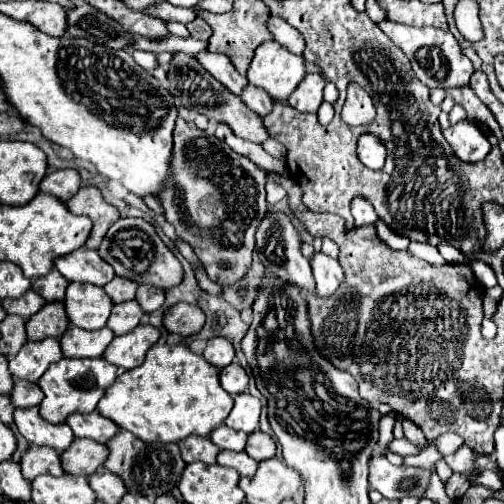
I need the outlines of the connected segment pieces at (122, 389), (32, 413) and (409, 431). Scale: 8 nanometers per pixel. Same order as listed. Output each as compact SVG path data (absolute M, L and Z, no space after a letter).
M179 343L153 345L143 365L115 379L99 401L97 411L145 443L177 443L189 435L211 433L225 421L231 407L231 395L219 385L219 369L189 351L185 343Z
M29 407L29 409L17 409L15 411L15 425L19 433L33 445L39 443L63 443L63 445L47 445L57 449L57 453L63 453L75 439L73 431L69 425L51 425L39 415L39 407Z
M408 419L402 420L402 426L404 429L404 436L412 443L423 448L426 439L421 429Z

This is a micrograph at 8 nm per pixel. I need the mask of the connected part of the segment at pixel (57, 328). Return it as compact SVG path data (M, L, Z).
M45 303L41 311L37 311L27 321L27 339L29 341L41 341L47 337L59 339L63 331L69 327L69 319L65 315L63 303Z

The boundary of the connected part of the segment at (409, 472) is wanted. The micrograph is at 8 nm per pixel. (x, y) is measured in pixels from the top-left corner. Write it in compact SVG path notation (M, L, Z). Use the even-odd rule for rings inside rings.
M373 455L369 459L369 483L385 499L403 499L405 495L421 495L427 487L429 471L391 465L385 455Z

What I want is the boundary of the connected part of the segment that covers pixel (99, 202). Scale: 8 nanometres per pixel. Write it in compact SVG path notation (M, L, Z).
M83 187L73 199L69 199L67 207L73 215L85 215L93 221L91 235L85 243L87 249L99 249L107 229L119 219L119 211L113 205L105 203L97 187Z

